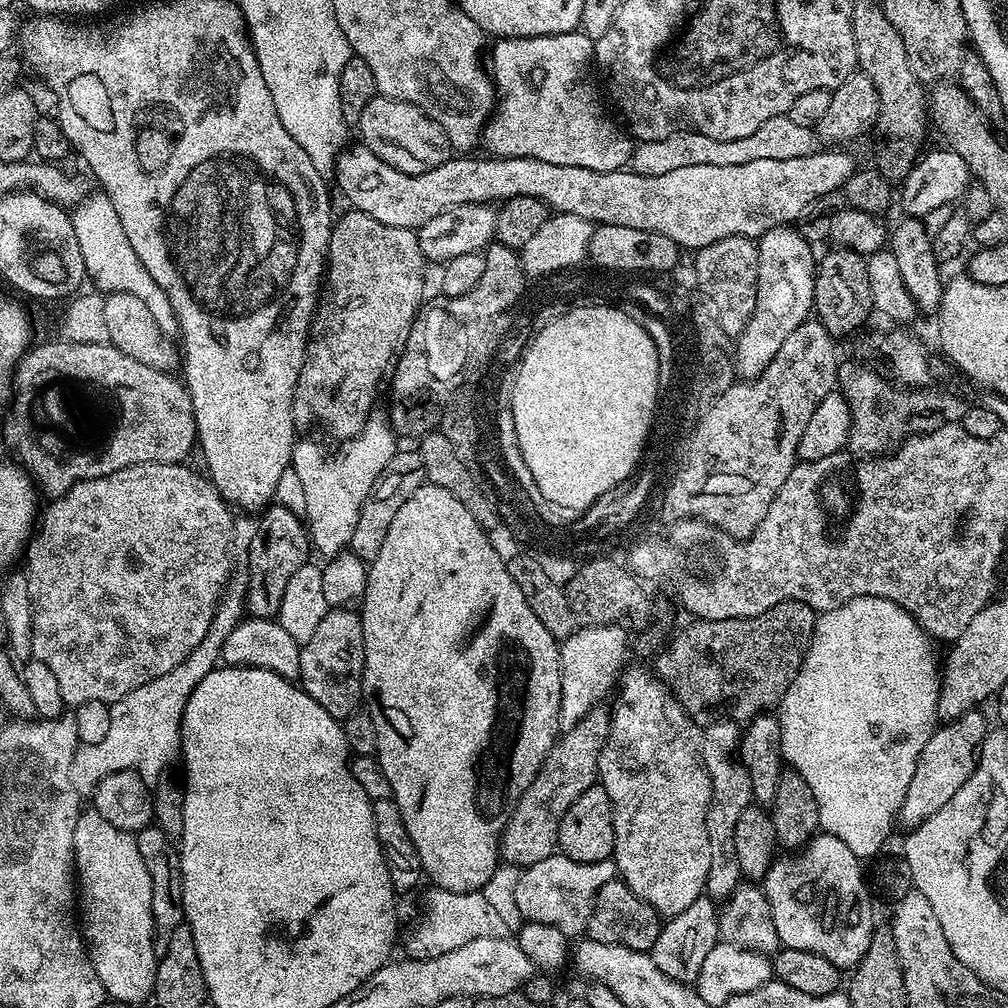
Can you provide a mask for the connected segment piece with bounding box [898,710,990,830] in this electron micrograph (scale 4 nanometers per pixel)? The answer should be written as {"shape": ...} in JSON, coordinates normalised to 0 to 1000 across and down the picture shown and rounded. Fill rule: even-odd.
{"shape":[[[965,704],[954,708],[949,714],[934,717],[926,725],[925,730],[915,740],[915,748],[911,748],[911,760],[907,764],[907,772],[903,772],[903,780],[899,784],[899,790],[895,792],[891,817],[897,823],[909,821],[919,812],[931,808],[950,784],[962,772],[962,768],[968,763],[968,751],[972,745],[972,738],[982,725],[982,719],[972,704]]]}

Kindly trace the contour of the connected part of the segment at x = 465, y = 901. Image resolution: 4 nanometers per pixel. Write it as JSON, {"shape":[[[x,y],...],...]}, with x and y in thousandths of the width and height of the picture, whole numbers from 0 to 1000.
{"shape":[[[426,880],[425,890],[421,893],[421,906],[417,914],[409,921],[405,929],[406,949],[414,952],[426,952],[435,946],[442,946],[446,942],[454,942],[470,931],[486,931],[487,929],[504,929],[504,917],[500,909],[475,885],[447,885],[438,881]]]}

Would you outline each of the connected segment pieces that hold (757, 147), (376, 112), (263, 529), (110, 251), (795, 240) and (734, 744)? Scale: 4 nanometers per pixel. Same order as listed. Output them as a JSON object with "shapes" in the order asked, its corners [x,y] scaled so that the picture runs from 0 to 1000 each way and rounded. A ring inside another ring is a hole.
{"shapes":[[[[780,114],[764,117],[764,121],[756,121],[756,125],[752,125],[752,129],[748,129],[748,133],[743,133],[740,137],[713,139],[700,137],[700,133],[691,131],[677,131],[674,135],[656,139],[634,140],[628,146],[625,167],[638,175],[652,175],[673,169],[677,165],[736,165],[736,161],[752,161],[756,157],[796,157],[811,150],[811,147],[812,136],[809,130],[784,121]]],[[[374,93],[367,101],[363,101],[355,130],[361,138],[358,139],[360,146],[375,153],[379,161],[403,173],[419,173],[423,169],[431,169],[431,165],[438,165],[438,161],[446,158],[446,144],[440,130],[407,101]]],[[[276,499],[261,505],[254,516],[255,528],[247,540],[244,563],[254,567],[244,578],[244,603],[250,611],[270,613],[277,608],[282,579],[296,562],[307,559],[308,537],[303,517]]],[[[95,188],[83,195],[69,210],[73,224],[73,236],[77,236],[77,248],[81,248],[85,263],[85,274],[92,278],[97,285],[103,286],[104,291],[124,290],[133,292],[153,312],[153,319],[171,335],[176,332],[175,313],[169,304],[169,298],[149,276],[149,268],[133,252],[133,244],[129,244],[129,236],[125,236],[125,228],[121,228],[121,220],[117,216],[117,208],[113,208],[113,200],[101,189]]],[[[775,224],[760,228],[752,236],[752,288],[750,303],[740,327],[729,334],[736,344],[736,369],[741,377],[754,373],[768,351],[780,339],[786,328],[792,327],[797,317],[803,316],[808,306],[808,276],[812,261],[811,251],[806,251],[802,238],[790,224]]],[[[715,712],[699,717],[694,728],[694,754],[706,777],[706,795],[702,801],[700,823],[704,831],[704,867],[700,867],[700,885],[707,891],[721,891],[736,876],[732,843],[728,843],[728,818],[736,804],[747,797],[744,772],[734,758],[732,739],[736,722],[729,714]]]]}

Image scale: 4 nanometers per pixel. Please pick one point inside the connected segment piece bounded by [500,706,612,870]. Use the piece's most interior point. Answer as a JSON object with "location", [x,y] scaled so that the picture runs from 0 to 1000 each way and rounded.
{"location":[567,759]}

